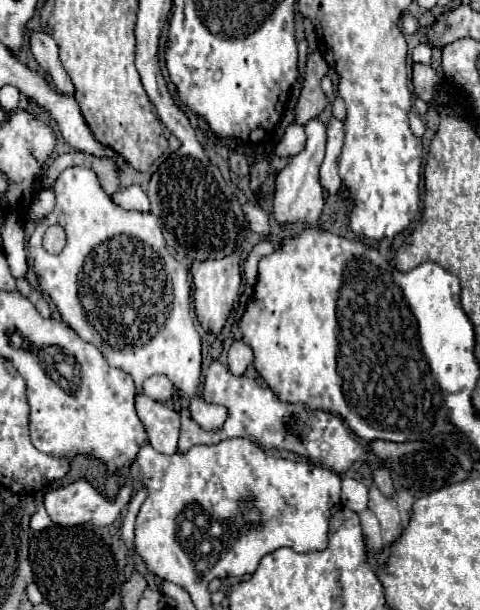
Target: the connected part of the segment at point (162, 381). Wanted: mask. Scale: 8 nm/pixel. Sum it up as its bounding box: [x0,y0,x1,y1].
[143,375,175,401]

